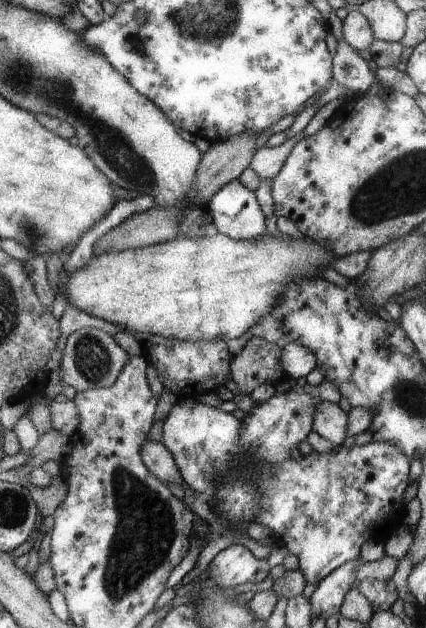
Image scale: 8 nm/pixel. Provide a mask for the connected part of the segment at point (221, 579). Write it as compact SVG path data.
M242 544L221 550L210 562L207 574L220 587L229 588L245 582L262 582L270 572L267 559L258 560Z

